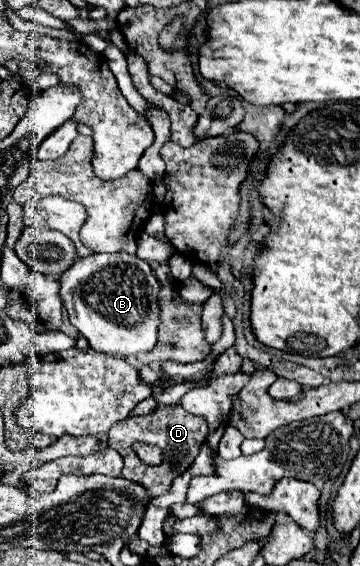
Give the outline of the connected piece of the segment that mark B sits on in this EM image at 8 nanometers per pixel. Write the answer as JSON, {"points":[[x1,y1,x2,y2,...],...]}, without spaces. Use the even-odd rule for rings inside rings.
{"points":[[116,252,116,254,92,254,88,258,78,258,66,272,60,276,60,298,68,312,72,326,88,340,90,348,96,352,106,352,114,356,136,356,140,352,150,352,158,340,160,308,158,308,158,290,160,284,150,270,150,264,134,254]]}

